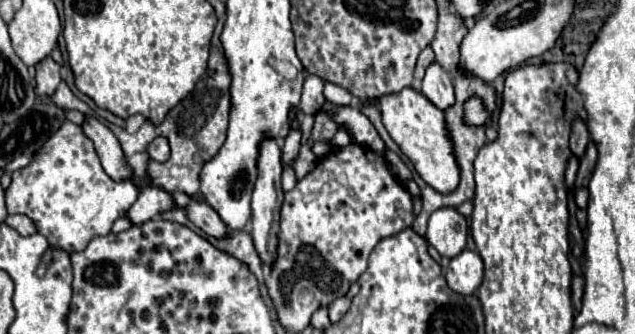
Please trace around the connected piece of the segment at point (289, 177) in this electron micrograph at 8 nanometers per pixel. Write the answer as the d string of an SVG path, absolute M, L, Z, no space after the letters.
M285 166L283 168L285 169L282 172L282 189L286 193L295 187L297 180L291 166Z

